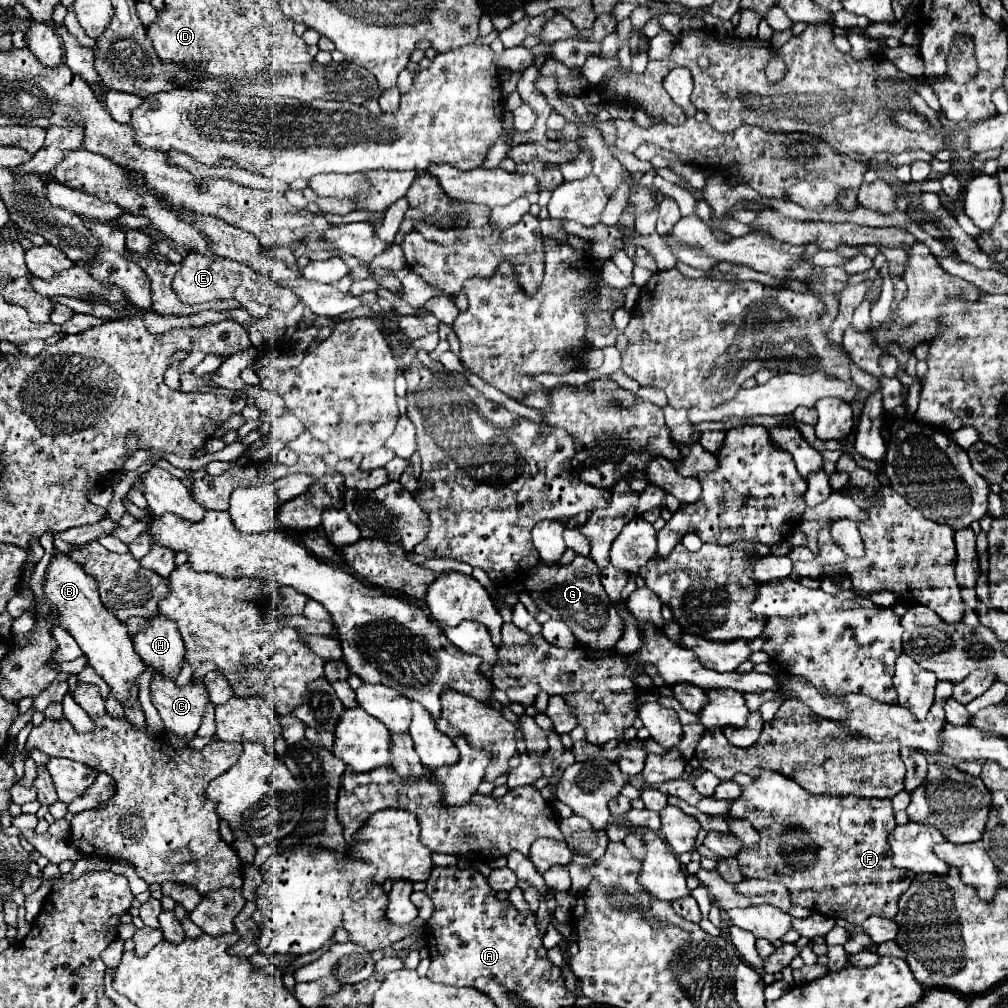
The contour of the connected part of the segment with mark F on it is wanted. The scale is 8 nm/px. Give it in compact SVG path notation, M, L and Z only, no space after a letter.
M763 770L761 778L743 788L743 794L733 802L731 814L745 818L761 836L761 846L743 848L737 854L743 878L763 878L781 882L791 894L795 906L809 908L817 914L843 918L853 924L865 922L869 916L895 918L899 896L909 888L915 874L911 870L895 868L891 862L889 832L895 828L891 800L881 798L857 798L857 796L813 796L805 792L791 778L783 778L773 770Z

